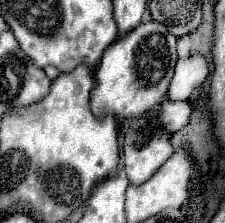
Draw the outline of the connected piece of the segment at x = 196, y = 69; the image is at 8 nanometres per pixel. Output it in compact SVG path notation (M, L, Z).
M189 56L175 64L175 76L169 84L167 98L169 100L189 100L195 88L201 88L207 78L209 68L203 56Z

